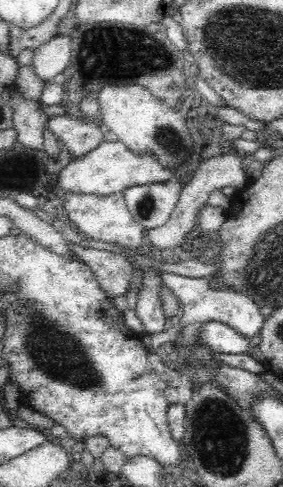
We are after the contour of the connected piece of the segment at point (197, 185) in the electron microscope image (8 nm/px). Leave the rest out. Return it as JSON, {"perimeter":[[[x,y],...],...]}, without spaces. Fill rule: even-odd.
{"perimeter":[[[222,152],[217,157],[207,158],[202,163],[198,162],[192,180],[183,187],[169,221],[159,228],[148,231],[153,250],[173,250],[183,246],[183,241],[185,241],[187,234],[191,232],[195,225],[195,219],[198,219],[199,211],[203,206],[207,205],[209,195],[215,189],[221,190],[222,188],[231,187],[235,190],[241,190],[250,182],[249,177],[242,168],[241,158],[242,156],[235,152]]]}

